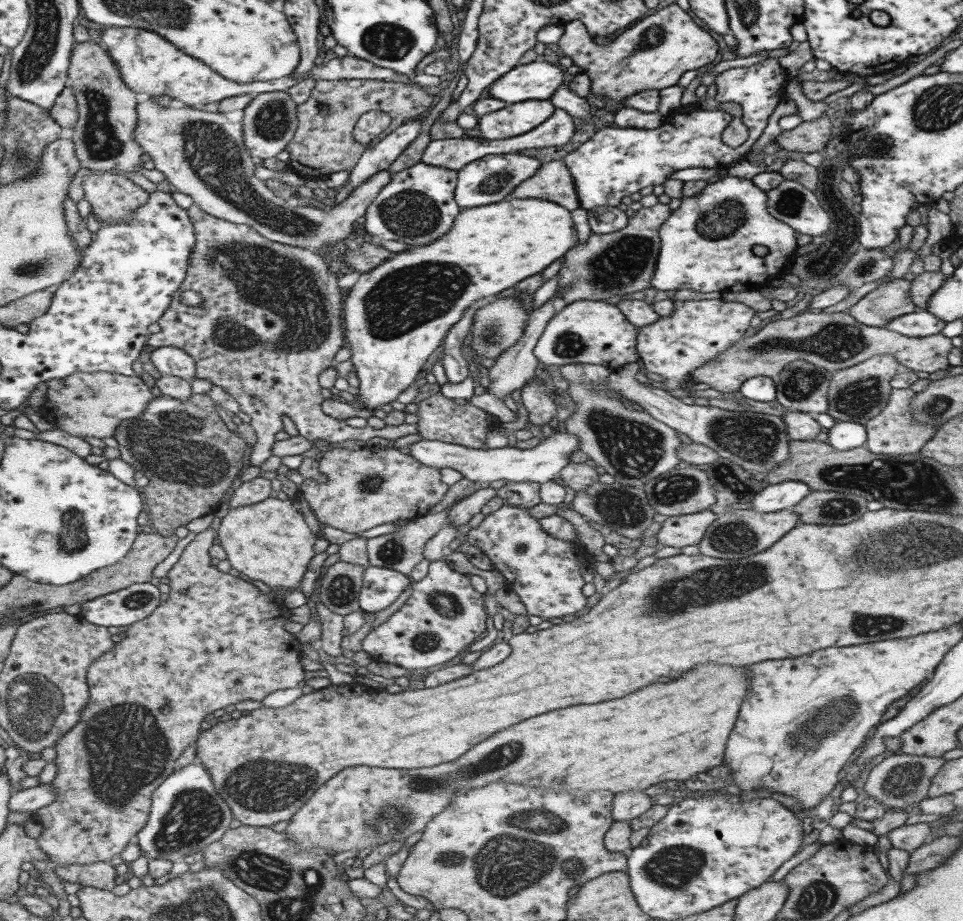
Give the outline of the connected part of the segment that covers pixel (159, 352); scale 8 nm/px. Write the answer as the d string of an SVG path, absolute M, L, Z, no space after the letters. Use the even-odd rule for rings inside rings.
M165 346L150 349L151 360L162 375L180 376L192 380L196 372L194 358L178 347Z

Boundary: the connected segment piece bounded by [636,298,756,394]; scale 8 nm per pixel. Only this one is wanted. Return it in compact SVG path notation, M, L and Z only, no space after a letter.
M720 299L704 300L684 300L674 301L674 314L672 316L662 316L658 322L650 326L638 328L636 348L645 368L648 372L660 374L668 386L672 387L672 393L680 393L679 383L685 376L692 374L692 371L698 370L708 360L718 356L718 353L726 351L730 345L734 345L740 340L746 330L751 328L750 322L754 318L755 310L740 302L727 302Z

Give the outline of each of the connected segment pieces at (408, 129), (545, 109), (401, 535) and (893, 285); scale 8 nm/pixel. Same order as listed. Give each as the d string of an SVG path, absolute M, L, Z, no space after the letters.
M420 118L401 125L384 139L378 139L374 147L367 148L358 160L350 177L339 189L336 203L343 202L349 194L358 189L364 181L383 172L412 144L422 132Z
M550 99L506 104L504 108L479 117L478 129L486 141L506 140L530 133L532 129L546 123L554 110L555 106Z
M438 512L428 514L413 519L409 523L400 526L400 530L390 534L382 534L367 540L367 555L369 565L378 566L378 568L390 568L390 570L398 570L402 574L409 577L412 568L421 560L424 560L424 546L434 536L444 524L448 512Z
M893 277L865 294L848 312L866 326L884 327L890 320L918 310L910 297L910 286L914 284Z

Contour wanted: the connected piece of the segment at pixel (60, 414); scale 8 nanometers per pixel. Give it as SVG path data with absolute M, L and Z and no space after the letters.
M76 371L64 379L50 379L47 383L46 398L40 407L40 415L49 420L56 430L62 430L72 436L80 438L110 438L114 436L116 428L124 420L132 420L142 416L154 394L150 388L144 386L140 378L112 374L106 371L82 372Z

